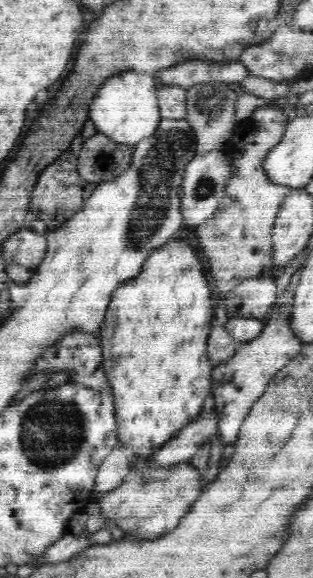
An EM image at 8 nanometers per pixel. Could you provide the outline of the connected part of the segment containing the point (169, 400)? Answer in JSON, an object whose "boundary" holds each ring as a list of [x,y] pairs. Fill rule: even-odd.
{"boundary":[[[170,242],[170,244],[166,244],[166,248],[158,247],[150,254],[150,258],[146,260],[140,276],[136,276],[134,280],[130,280],[130,284],[124,284],[122,288],[118,287],[111,296],[105,319],[101,327],[97,330],[96,335],[101,344],[103,369],[111,386],[110,392],[113,395],[115,403],[115,420],[117,422],[119,440],[122,441],[126,450],[133,456],[136,456],[136,458],[146,460],[146,458],[156,454],[181,428],[184,428],[186,424],[190,424],[194,418],[198,418],[198,414],[202,410],[202,404],[206,404],[204,400],[208,396],[211,398],[210,372],[212,372],[212,366],[210,366],[208,356],[206,356],[206,342],[208,342],[208,334],[210,334],[210,328],[212,328],[212,324],[208,324],[208,322],[212,322],[212,318],[214,318],[214,306],[216,302],[212,301],[212,292],[210,291],[210,286],[208,286],[210,283],[210,280],[207,280],[206,274],[204,273],[197,249],[186,242]]]}

